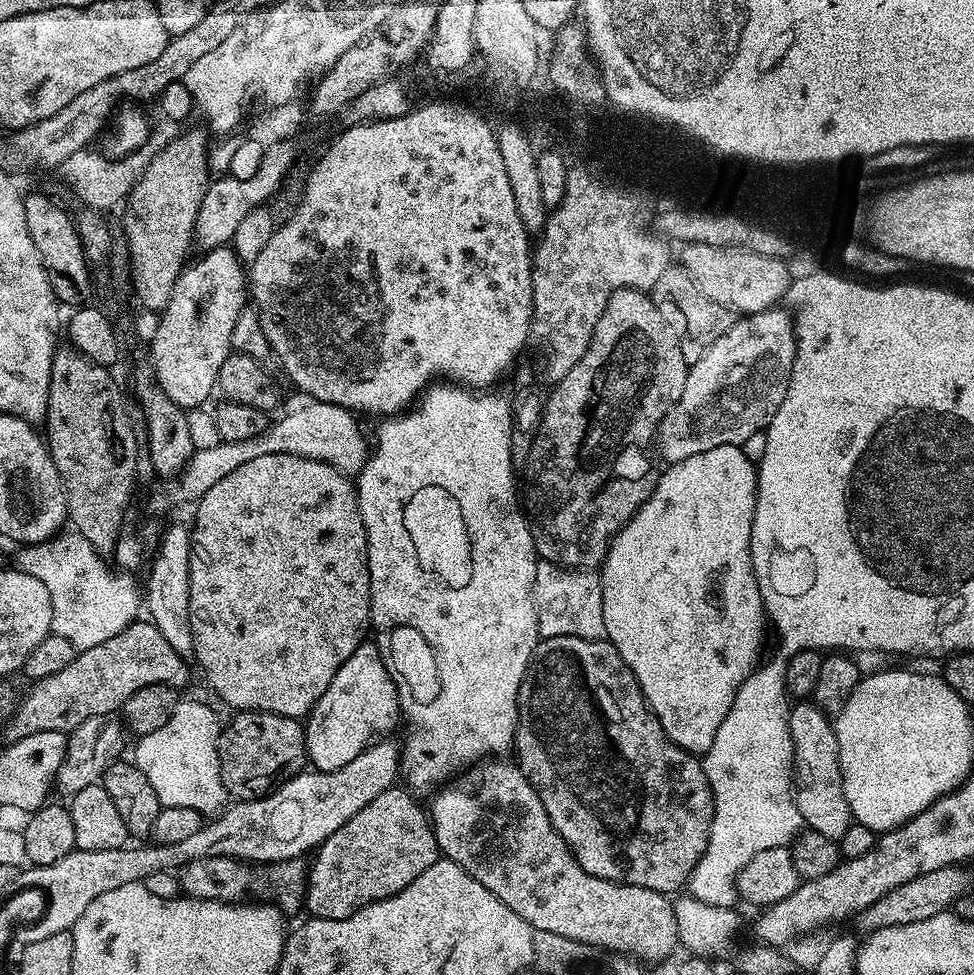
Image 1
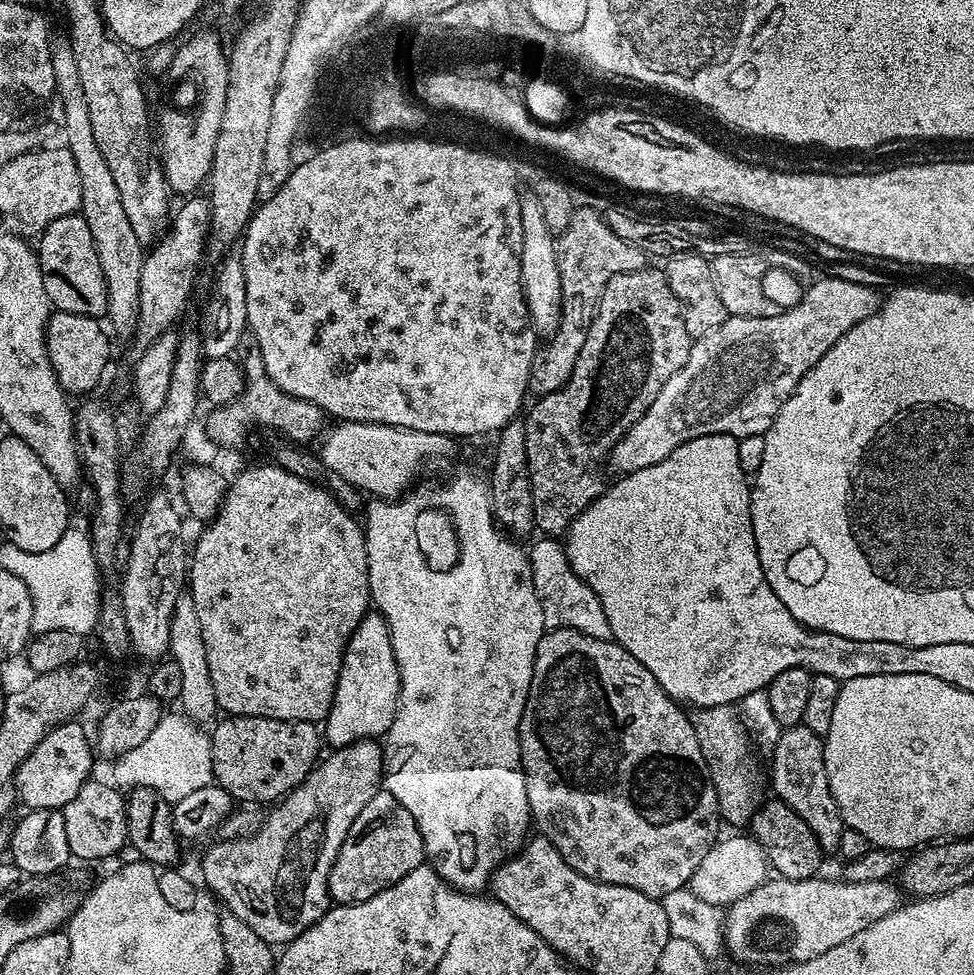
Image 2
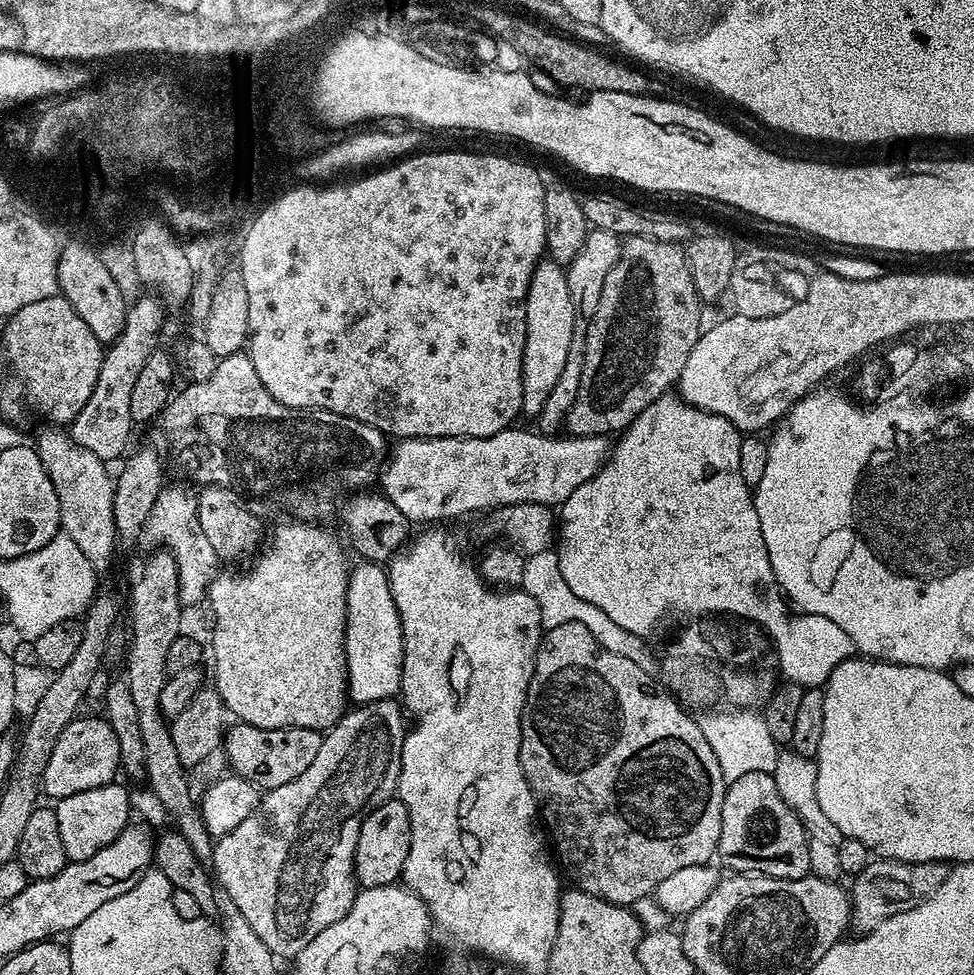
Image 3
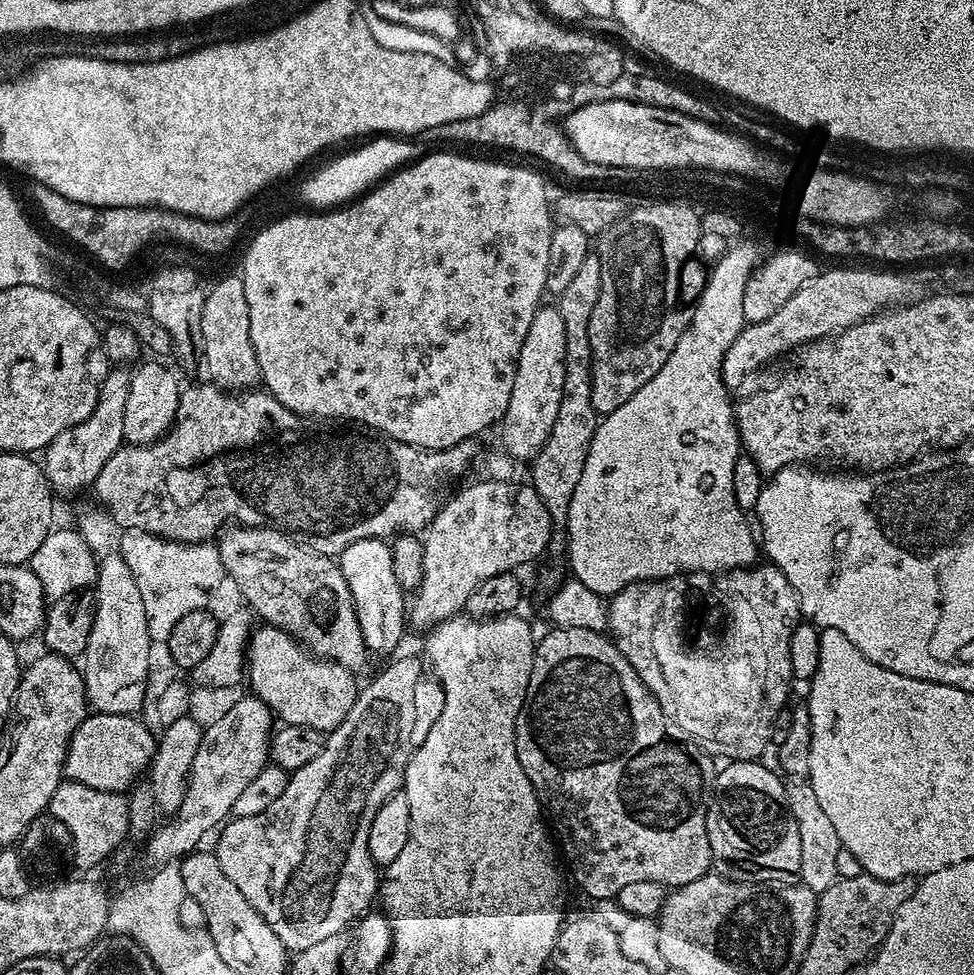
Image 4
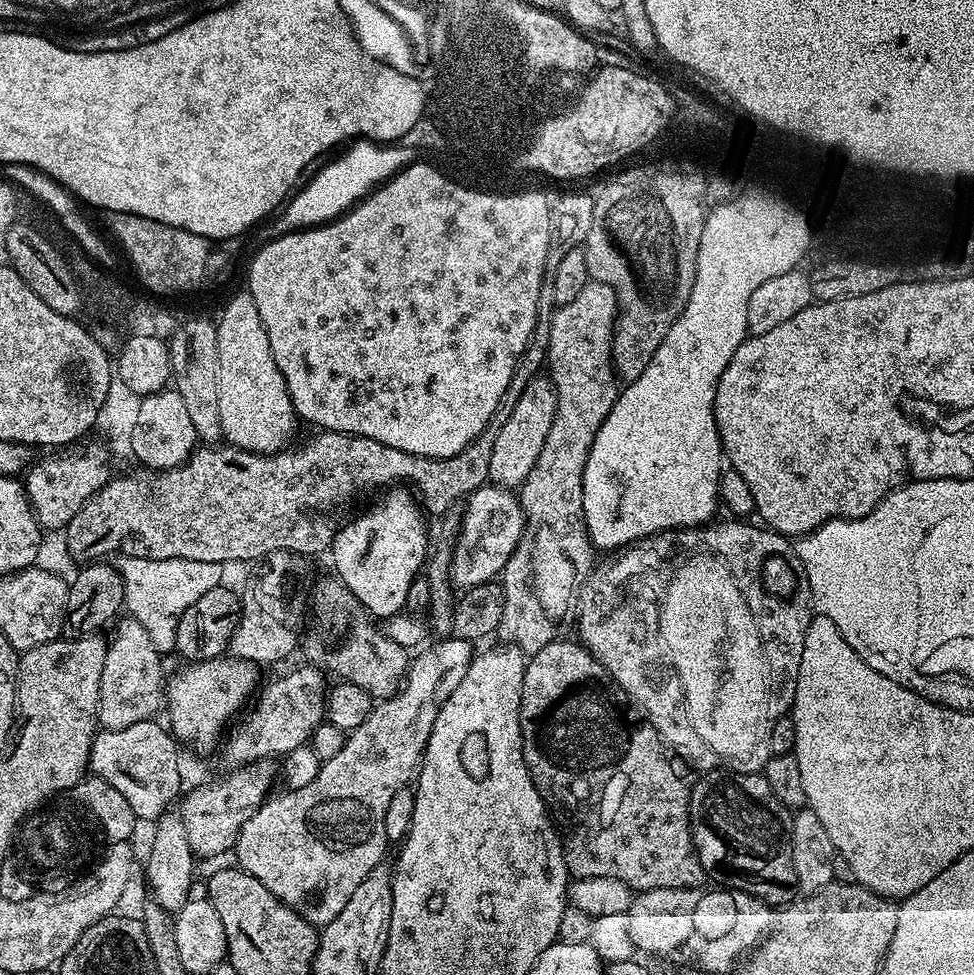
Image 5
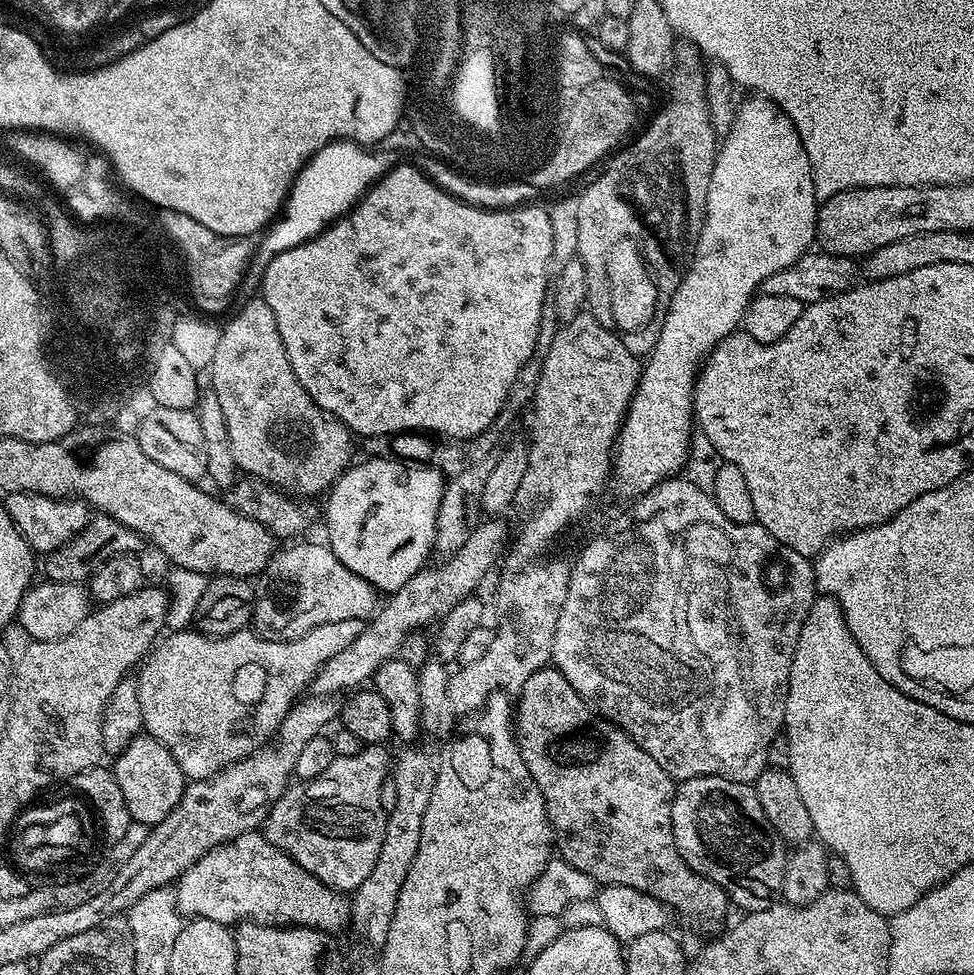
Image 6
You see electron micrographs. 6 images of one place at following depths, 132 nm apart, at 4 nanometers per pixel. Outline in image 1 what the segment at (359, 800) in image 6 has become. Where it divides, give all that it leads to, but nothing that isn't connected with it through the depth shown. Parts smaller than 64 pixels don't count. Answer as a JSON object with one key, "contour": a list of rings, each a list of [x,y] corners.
{"contour":[[[225,856],[208,860],[192,861],[178,872],[180,891],[193,900],[218,900],[221,902],[244,902],[253,897],[271,902],[281,913],[296,912],[305,907],[304,894],[308,886],[308,868],[303,859],[278,861],[253,866],[248,862],[228,859]]]}

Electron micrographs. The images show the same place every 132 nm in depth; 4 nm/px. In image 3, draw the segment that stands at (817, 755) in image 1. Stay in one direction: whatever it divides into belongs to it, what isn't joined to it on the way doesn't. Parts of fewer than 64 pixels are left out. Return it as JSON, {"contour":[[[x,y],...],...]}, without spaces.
{"contour":[[[791,750],[779,753],[777,765],[770,773],[778,786],[778,794],[794,810],[794,814],[802,822],[806,842],[810,850],[810,873],[823,880],[839,881],[842,876],[842,842],[845,837],[830,822],[830,817],[822,811],[822,805],[818,802],[818,770],[815,759],[811,756],[803,756]]]}

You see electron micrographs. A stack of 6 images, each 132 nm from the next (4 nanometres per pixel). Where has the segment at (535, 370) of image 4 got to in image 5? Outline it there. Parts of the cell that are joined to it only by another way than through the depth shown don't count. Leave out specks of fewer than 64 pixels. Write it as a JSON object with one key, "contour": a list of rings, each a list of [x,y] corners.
{"contour":[[[547,375],[535,376],[522,390],[522,398],[514,406],[510,418],[498,430],[494,438],[494,454],[490,454],[489,481],[493,485],[509,490],[519,489],[526,482],[530,470],[534,470],[534,462],[538,462],[538,454],[542,454],[542,446],[546,443],[546,434],[550,434],[550,422],[554,420],[556,409],[556,390],[552,387]]]}

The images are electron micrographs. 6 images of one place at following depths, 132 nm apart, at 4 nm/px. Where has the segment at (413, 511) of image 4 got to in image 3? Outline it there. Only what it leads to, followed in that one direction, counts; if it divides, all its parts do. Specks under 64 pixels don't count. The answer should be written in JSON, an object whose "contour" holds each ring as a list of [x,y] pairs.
{"contour":[[[241,350],[229,356],[219,357],[216,361],[214,374],[210,378],[206,378],[206,382],[188,382],[183,386],[185,388],[177,396],[175,393],[169,399],[162,413],[162,421],[164,420],[164,428],[168,431],[169,438],[176,440],[178,447],[188,448],[188,472],[197,480],[197,485],[222,484],[244,494],[249,492],[250,495],[257,496],[260,500],[266,499],[272,492],[273,502],[281,504],[288,511],[288,514],[291,514],[295,519],[305,522],[324,522],[324,519],[331,512],[333,515],[332,499],[335,498],[336,491],[339,488],[364,490],[372,486],[370,484],[375,485],[377,483],[378,473],[386,460],[386,448],[384,452],[385,433],[379,432],[372,424],[363,424],[361,420],[346,418],[342,414],[334,414],[321,408],[291,408],[282,402],[278,402],[278,398],[274,398],[274,394],[270,394],[270,390],[266,390],[266,386],[262,386],[262,378],[258,378],[258,370],[254,370],[254,362],[247,351]]]}

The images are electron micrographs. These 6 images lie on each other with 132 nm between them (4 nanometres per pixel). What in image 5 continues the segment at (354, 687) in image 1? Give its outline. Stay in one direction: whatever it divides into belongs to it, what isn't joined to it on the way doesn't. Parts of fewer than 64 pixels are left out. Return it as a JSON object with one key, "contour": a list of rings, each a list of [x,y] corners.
{"contour":[[[393,487],[381,504],[374,505],[357,520],[349,519],[332,540],[330,557],[336,567],[335,575],[373,618],[405,611],[407,590],[412,580],[421,575],[430,552],[430,536],[424,533],[425,513],[417,497],[404,490]]]}

